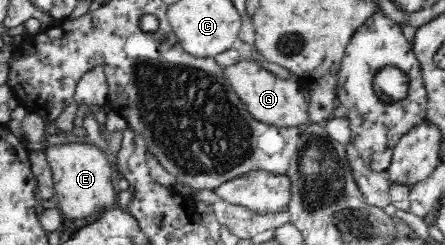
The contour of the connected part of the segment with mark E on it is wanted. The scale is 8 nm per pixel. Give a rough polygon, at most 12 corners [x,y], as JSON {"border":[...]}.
{"border":[[47,143],[57,208],[95,216],[117,200],[109,151]]}

